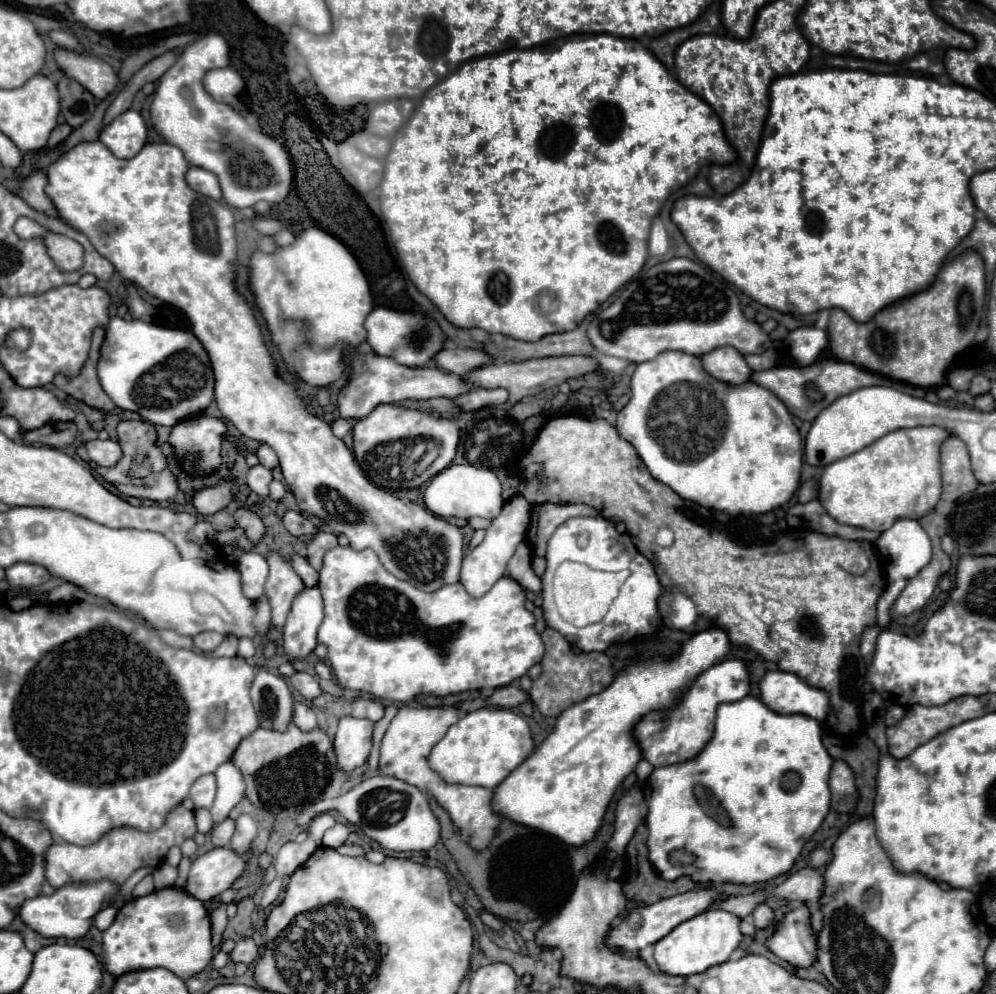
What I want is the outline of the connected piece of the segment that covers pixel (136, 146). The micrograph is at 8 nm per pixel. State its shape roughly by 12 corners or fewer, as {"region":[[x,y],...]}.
{"region":[[129,109],[99,135],[119,159],[147,139],[143,117]]}

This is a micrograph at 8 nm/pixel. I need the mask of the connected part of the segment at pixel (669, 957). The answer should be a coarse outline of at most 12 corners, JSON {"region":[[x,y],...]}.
{"region":[[709,909],[655,943],[665,975],[725,963],[743,935],[739,919]]}

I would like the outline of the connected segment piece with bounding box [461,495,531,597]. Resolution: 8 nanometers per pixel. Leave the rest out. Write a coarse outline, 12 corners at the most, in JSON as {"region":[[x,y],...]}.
{"region":[[531,503],[503,505],[485,541],[465,555],[461,585],[485,595],[525,539]]}

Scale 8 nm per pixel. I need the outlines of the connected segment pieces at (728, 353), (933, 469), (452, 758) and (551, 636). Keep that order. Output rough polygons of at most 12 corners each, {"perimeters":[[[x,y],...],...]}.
{"perimeters":[[[733,347],[701,359],[705,371],[723,383],[751,381],[751,367]],[[941,427],[897,429],[827,465],[819,501],[887,531],[941,495]],[[483,707],[449,727],[429,767],[495,789],[533,751],[529,723]],[[543,631],[541,675],[529,691],[545,717],[607,689],[605,653],[573,653]]]}

